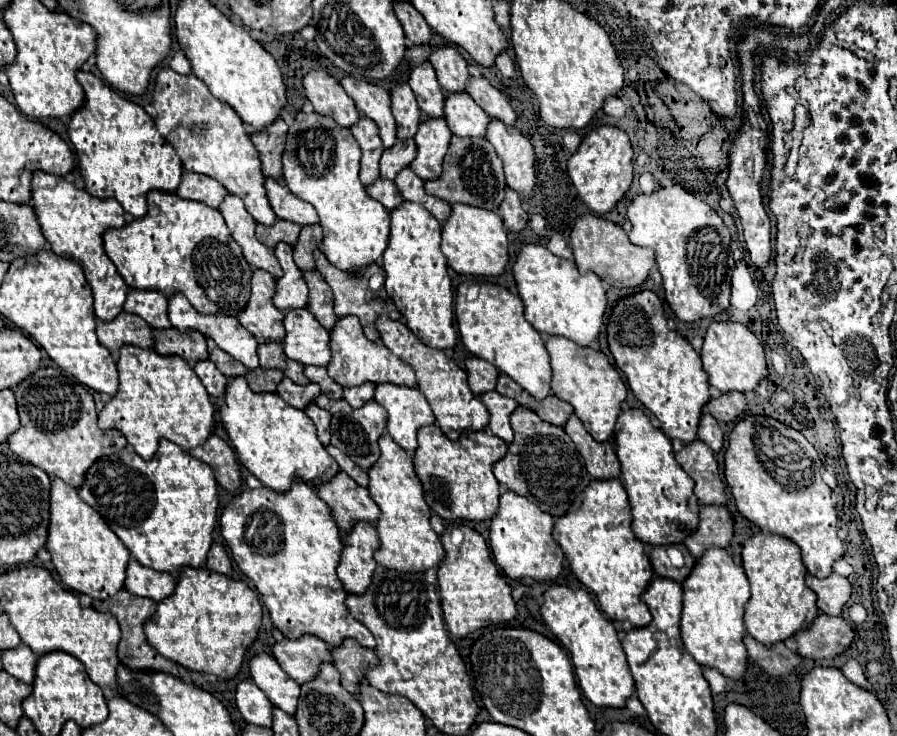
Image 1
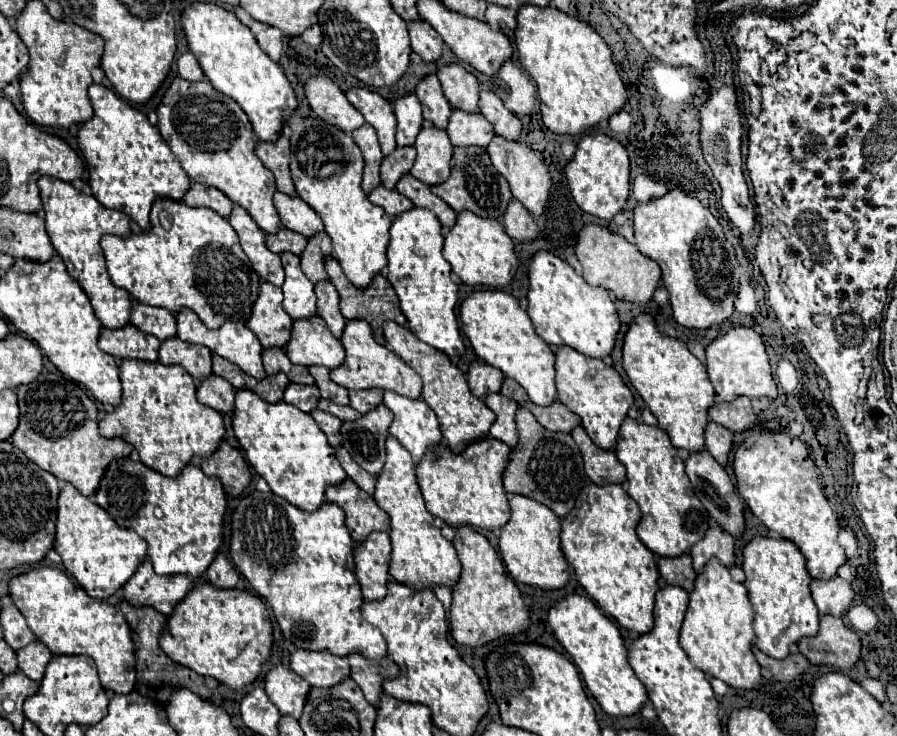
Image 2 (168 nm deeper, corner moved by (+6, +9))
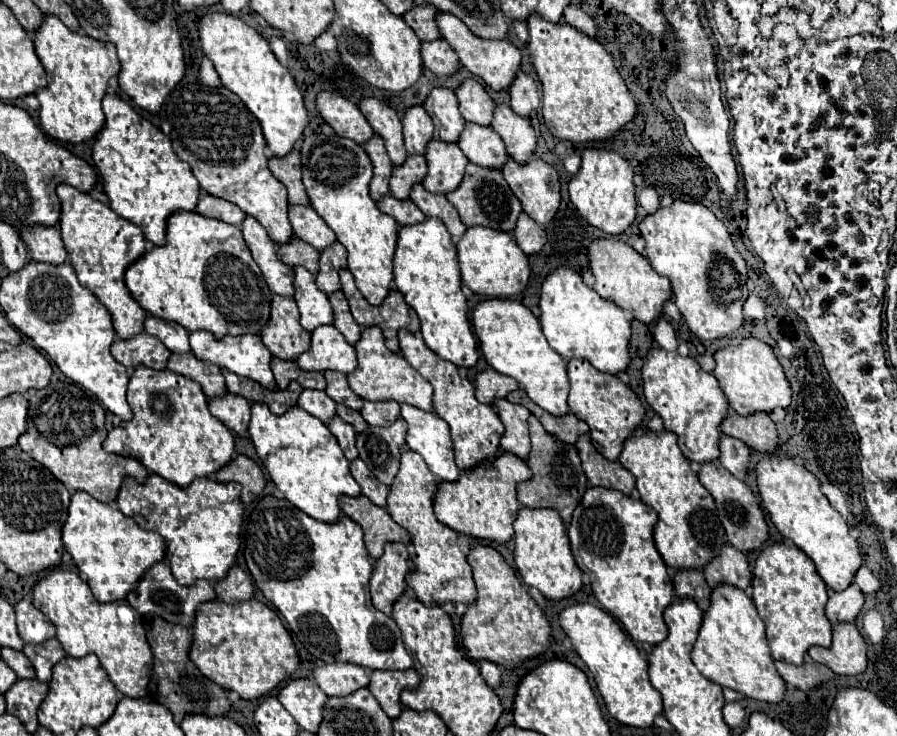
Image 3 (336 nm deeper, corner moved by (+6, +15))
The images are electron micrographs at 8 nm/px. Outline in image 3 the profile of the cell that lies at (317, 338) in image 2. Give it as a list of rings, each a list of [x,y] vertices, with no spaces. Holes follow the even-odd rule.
[[[319,325],[311,333],[309,349],[297,357],[297,365],[305,371],[335,369],[351,373],[357,367],[357,359],[353,345],[349,345],[333,325]]]

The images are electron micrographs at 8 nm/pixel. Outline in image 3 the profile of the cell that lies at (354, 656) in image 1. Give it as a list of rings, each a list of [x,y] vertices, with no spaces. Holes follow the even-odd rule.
[[[377,669],[377,671],[371,671],[367,689],[379,701],[381,709],[393,719],[397,717],[397,713],[401,713],[401,701],[399,701],[401,689],[417,687],[417,681],[419,681],[419,675],[415,673],[415,669],[405,669],[405,671]]]

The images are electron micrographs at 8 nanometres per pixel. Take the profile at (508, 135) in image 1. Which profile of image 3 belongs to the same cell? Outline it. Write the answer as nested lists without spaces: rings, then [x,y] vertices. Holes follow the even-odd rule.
[[[509,155],[507,157],[507,163],[503,165],[503,175],[511,187],[511,191],[515,193],[515,197],[521,201],[523,205],[523,211],[529,213],[529,217],[533,217],[539,225],[545,225],[549,223],[557,209],[559,209],[559,201],[561,201],[561,193],[559,193],[559,177],[557,177],[557,171],[545,163],[543,159],[531,155],[525,163],[519,163]]]

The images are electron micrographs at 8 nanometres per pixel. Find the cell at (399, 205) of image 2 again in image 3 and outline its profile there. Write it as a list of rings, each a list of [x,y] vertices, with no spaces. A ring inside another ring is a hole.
[[[385,195],[377,201],[377,207],[383,213],[391,215],[395,221],[399,221],[399,225],[413,225],[425,219],[421,209],[417,209],[417,205],[413,205],[411,199],[395,199],[391,195]]]

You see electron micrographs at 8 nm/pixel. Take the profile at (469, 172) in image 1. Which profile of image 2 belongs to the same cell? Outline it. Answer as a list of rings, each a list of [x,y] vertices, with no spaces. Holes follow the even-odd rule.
[[[457,147],[451,159],[451,177],[441,185],[431,187],[431,191],[437,197],[441,197],[455,213],[473,211],[475,215],[481,215],[487,219],[503,217],[509,201],[513,199],[509,191],[509,183],[505,181],[505,177],[497,173],[487,151],[483,151],[481,147]]]

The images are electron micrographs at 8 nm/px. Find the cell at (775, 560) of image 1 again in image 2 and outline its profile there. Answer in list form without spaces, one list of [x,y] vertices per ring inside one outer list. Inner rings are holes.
[[[755,537],[743,551],[743,571],[747,575],[745,587],[749,591],[751,605],[755,609],[755,635],[757,647],[773,657],[785,659],[791,653],[791,645],[801,637],[813,637],[819,631],[819,611],[811,599],[809,583],[813,581],[801,551],[787,539]]]

